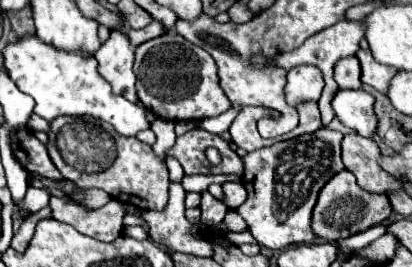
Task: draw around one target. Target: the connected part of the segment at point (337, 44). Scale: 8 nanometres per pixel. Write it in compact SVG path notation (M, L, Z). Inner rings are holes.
M340 20L338 24L310 36L302 46L298 46L296 50L290 50L290 52L284 52L284 54L278 54L276 56L276 66L278 68L284 68L284 70L290 70L294 66L300 66L300 64L314 64L322 70L324 74L324 80L326 80L326 86L324 86L324 92L322 92L322 98L318 100L318 106L320 106L320 112L322 112L322 126L330 124L330 120L334 118L334 110L330 108L330 102L332 102L332 96L336 94L338 86L336 82L332 80L332 68L334 64L340 60L340 58L346 58L346 56L354 56L358 50L360 50L360 40L364 38L364 24L362 22L348 22L348 20Z

